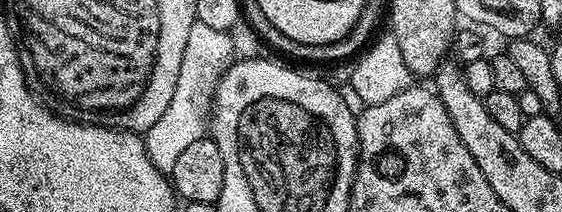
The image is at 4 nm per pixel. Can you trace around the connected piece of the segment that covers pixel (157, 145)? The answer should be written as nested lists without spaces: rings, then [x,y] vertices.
[[[195,22],[190,28],[190,36],[186,36],[186,52],[182,52],[182,68],[178,68],[178,84],[174,88],[174,96],[170,100],[166,112],[154,120],[154,124],[143,135],[144,146],[148,149],[148,155],[152,163],[165,172],[171,172],[174,164],[178,161],[178,156],[187,148],[194,144],[194,140],[205,137],[210,126],[210,111],[212,100],[216,93],[216,85],[220,82],[220,75],[232,65],[234,55],[232,55],[232,37],[227,30],[209,28],[207,24]]]

